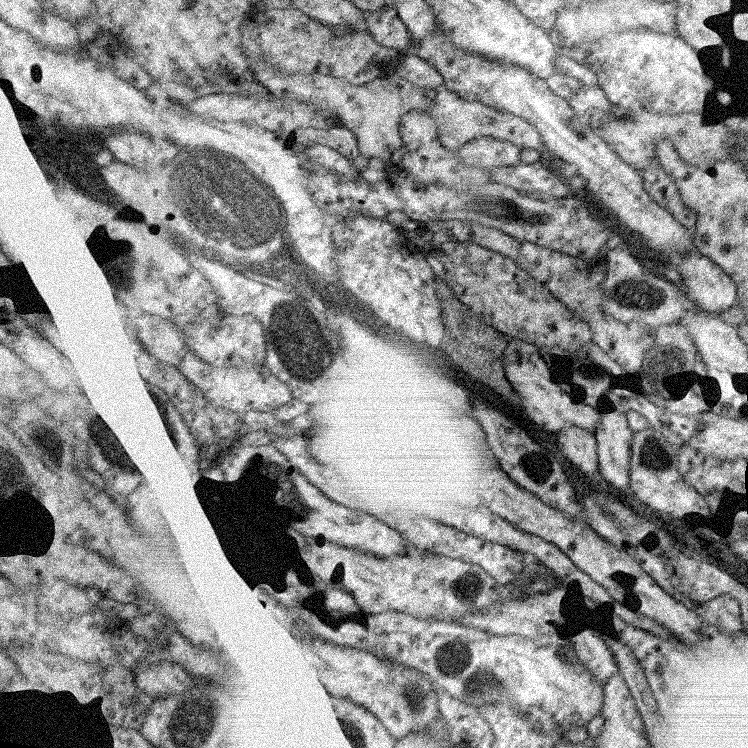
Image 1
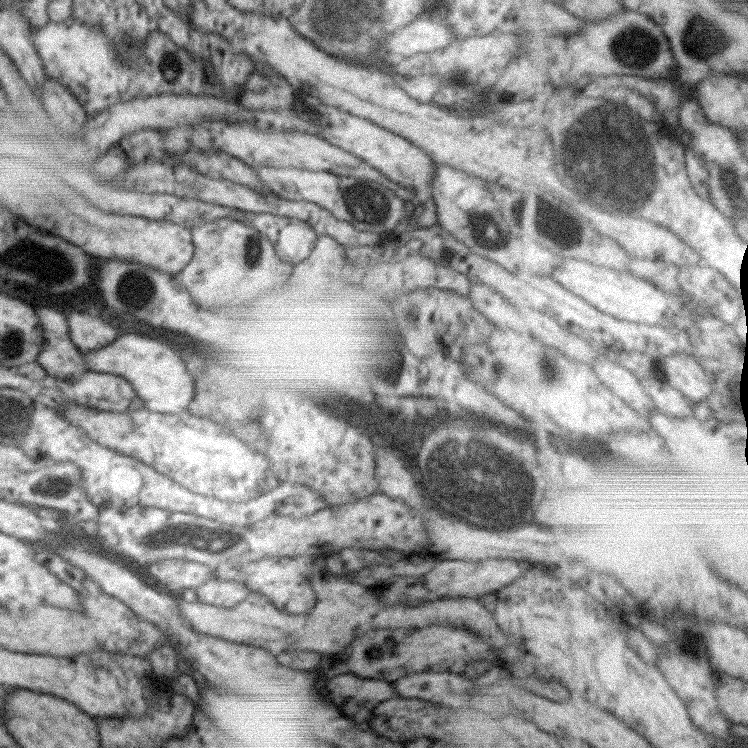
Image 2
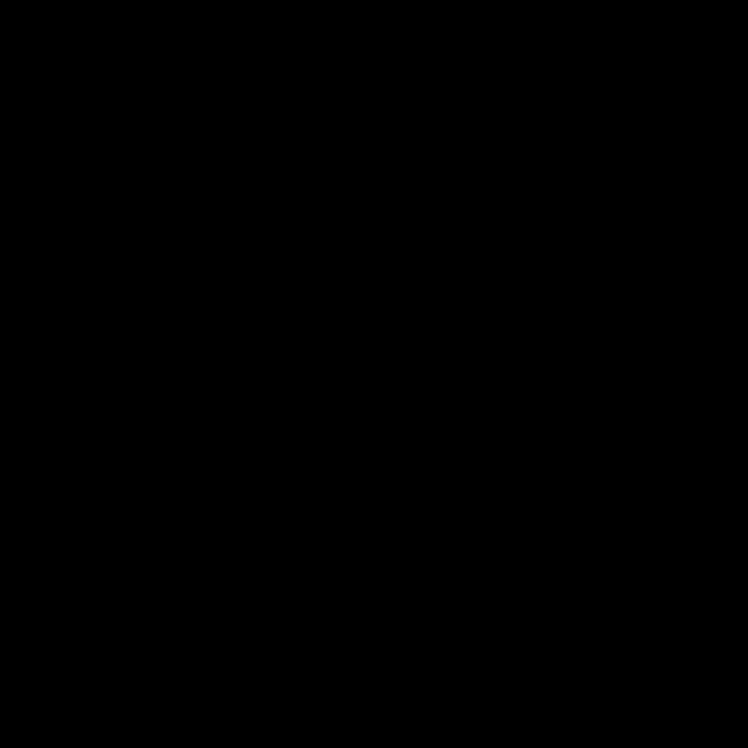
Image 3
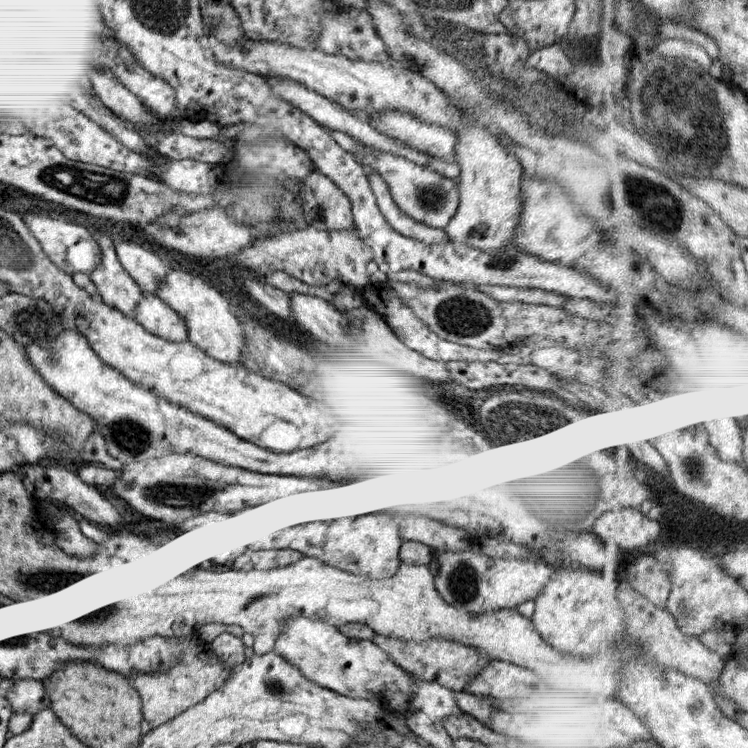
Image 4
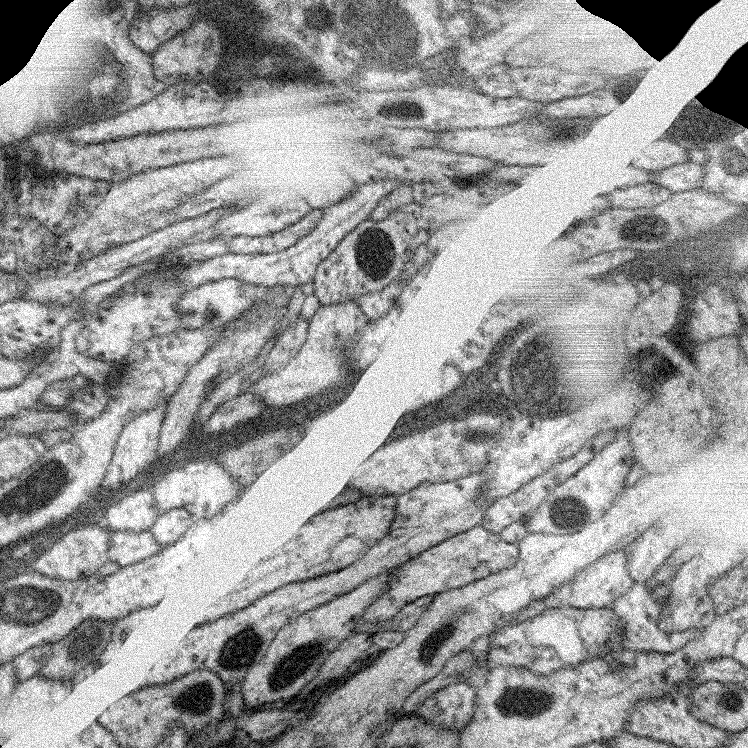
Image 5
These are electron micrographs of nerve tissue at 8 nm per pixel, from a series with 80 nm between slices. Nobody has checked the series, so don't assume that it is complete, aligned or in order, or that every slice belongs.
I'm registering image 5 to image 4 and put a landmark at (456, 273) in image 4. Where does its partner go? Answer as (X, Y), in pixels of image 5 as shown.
(345, 224)

